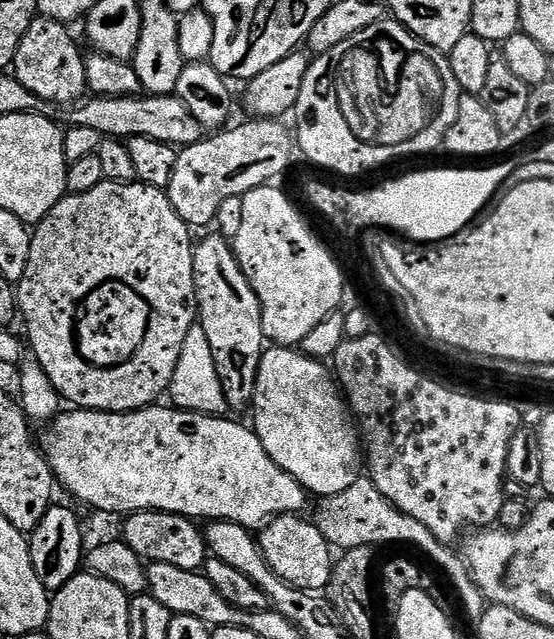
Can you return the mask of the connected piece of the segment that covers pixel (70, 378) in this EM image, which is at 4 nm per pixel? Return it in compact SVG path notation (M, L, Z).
M107 183L88 189L88 193L69 193L42 218L41 223L33 228L30 236L28 269L24 277L16 284L18 292L18 309L21 322L26 322L28 347L33 358L40 361L48 381L58 390L67 404L87 411L140 411L151 406L170 390L172 373L176 373L176 361L180 361L180 349L184 349L184 337L196 326L196 289L194 288L194 248L191 227L186 224L172 207L172 201L165 190L147 183Z

